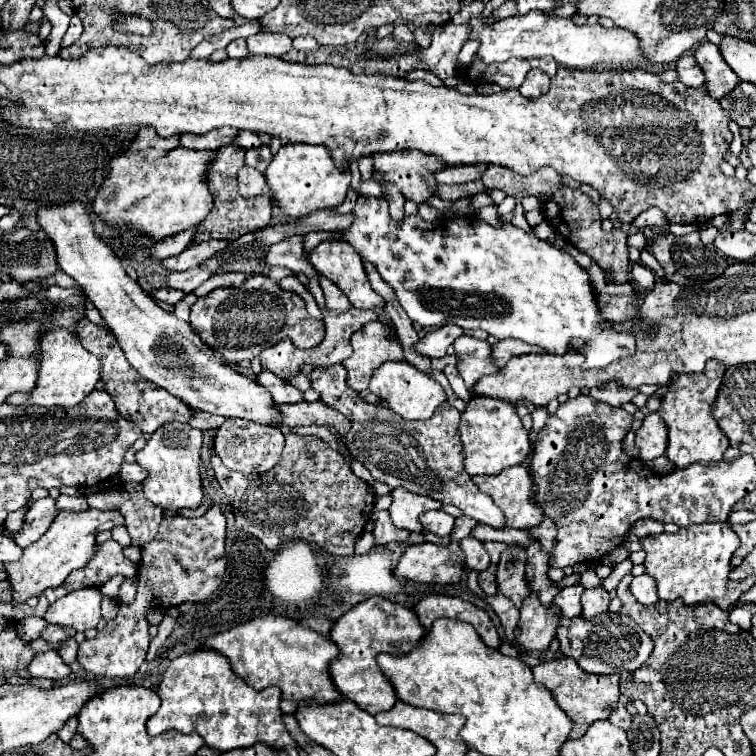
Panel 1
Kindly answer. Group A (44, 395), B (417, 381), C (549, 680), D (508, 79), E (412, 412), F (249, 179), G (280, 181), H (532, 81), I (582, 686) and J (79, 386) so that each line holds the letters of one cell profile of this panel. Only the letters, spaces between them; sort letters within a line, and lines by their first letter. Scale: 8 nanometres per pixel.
A J
B E
C I
D
F
G
H

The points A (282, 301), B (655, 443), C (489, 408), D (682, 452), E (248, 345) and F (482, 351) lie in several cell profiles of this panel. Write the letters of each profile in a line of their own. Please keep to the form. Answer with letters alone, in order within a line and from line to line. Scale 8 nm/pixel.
A E
B
C
D
F

